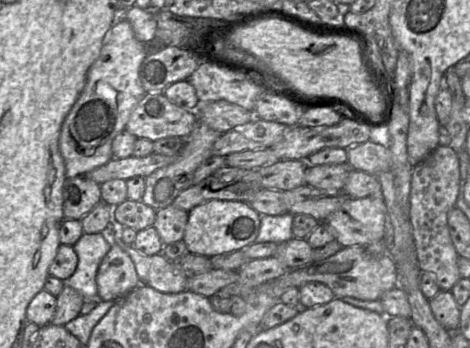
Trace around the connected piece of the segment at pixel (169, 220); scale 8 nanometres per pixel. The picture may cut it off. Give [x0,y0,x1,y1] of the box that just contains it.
[154,204,188,245]

